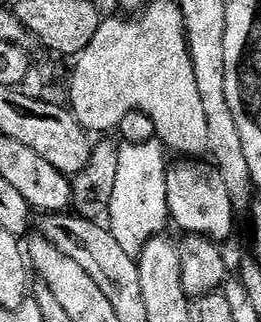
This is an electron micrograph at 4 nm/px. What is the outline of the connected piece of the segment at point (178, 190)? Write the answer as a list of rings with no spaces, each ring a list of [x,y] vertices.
[[[179,158],[168,167],[165,178],[165,190],[169,202],[169,220],[172,225],[180,228],[180,233],[193,236],[204,236],[216,242],[224,242],[231,236],[235,228],[237,213],[233,202],[229,202],[229,190],[225,190],[225,181],[221,178],[219,171],[214,164],[203,158]]]

